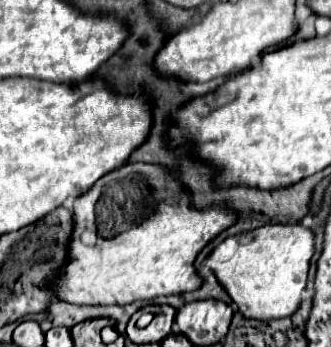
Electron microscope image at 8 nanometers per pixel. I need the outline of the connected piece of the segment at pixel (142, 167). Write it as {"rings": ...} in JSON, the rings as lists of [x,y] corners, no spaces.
{"rings":[[[133,162],[123,164],[115,172],[99,178],[91,190],[75,200],[67,262],[61,272],[49,280],[49,286],[57,300],[79,306],[131,304],[135,300],[153,300],[157,296],[195,290],[203,282],[193,268],[197,252],[233,222],[235,216],[227,216],[227,212],[195,212],[195,208],[189,208],[189,194],[165,168]]]}

